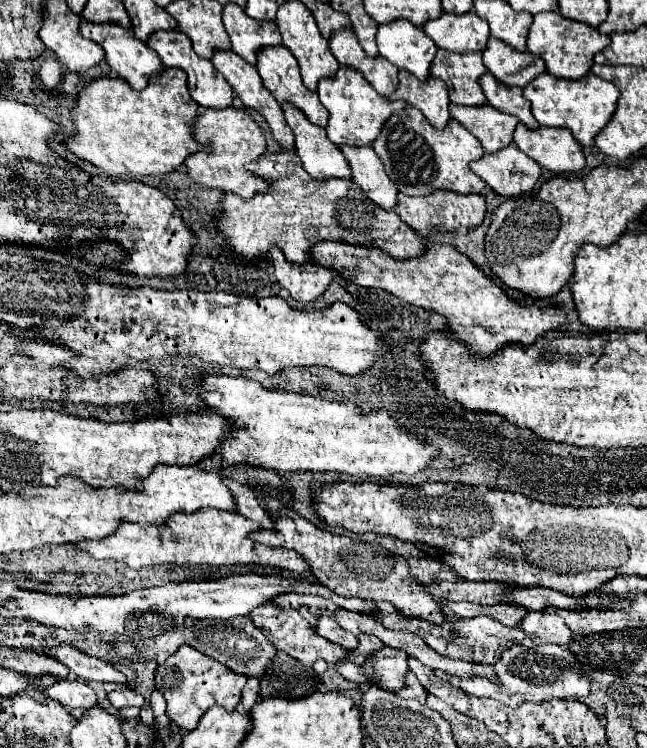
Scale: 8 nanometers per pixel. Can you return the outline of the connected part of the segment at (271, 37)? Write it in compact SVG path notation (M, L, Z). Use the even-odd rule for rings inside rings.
M226 4L222 20L232 42L232 50L250 64L256 64L256 52L260 48L282 42L274 22L254 20L238 4Z

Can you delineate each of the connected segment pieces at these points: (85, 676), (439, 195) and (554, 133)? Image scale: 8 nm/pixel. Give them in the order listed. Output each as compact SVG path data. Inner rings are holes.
M60 644L56 648L44 648L44 652L52 658L58 658L62 664L66 664L82 680L120 682L120 684L124 684L128 680L114 664L104 662L100 658L90 658L68 644Z
M434 190L428 196L406 196L400 192L394 210L410 228L414 228L420 236L426 236L426 234L430 234L432 228L438 228L440 232L454 232L460 228L480 226L484 220L484 214L486 214L486 198L484 198L484 194L466 194L464 196L464 194L450 192L450 190Z
M520 122L514 132L514 144L550 172L578 172L586 164L582 146L568 128L540 126L530 130Z

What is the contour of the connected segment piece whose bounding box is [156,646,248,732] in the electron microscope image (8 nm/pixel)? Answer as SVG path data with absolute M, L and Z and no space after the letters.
M182 646L178 652L170 656L165 663L159 667L157 676L157 688L164 694L168 708L166 714L168 718L182 730L194 730L200 716L210 708L210 706L222 706L228 712L234 712L236 706L240 704L240 690L246 684L244 674L236 674L230 668L222 666L210 656L204 656L196 648Z

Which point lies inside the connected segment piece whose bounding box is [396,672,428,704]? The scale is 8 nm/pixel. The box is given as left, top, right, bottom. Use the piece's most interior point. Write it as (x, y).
(414, 689)

